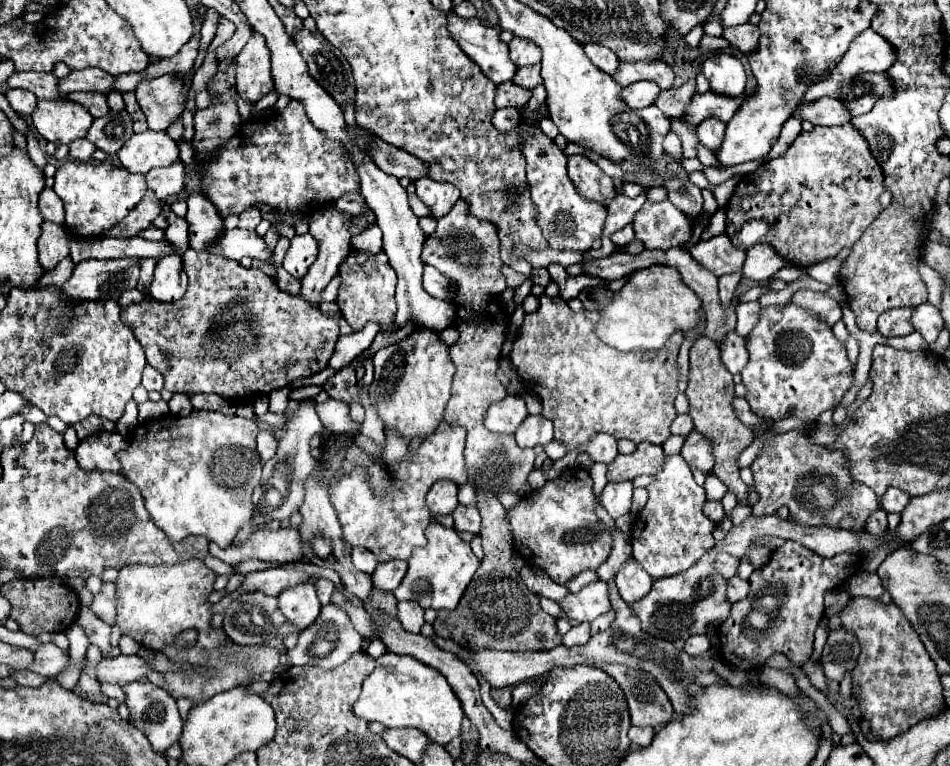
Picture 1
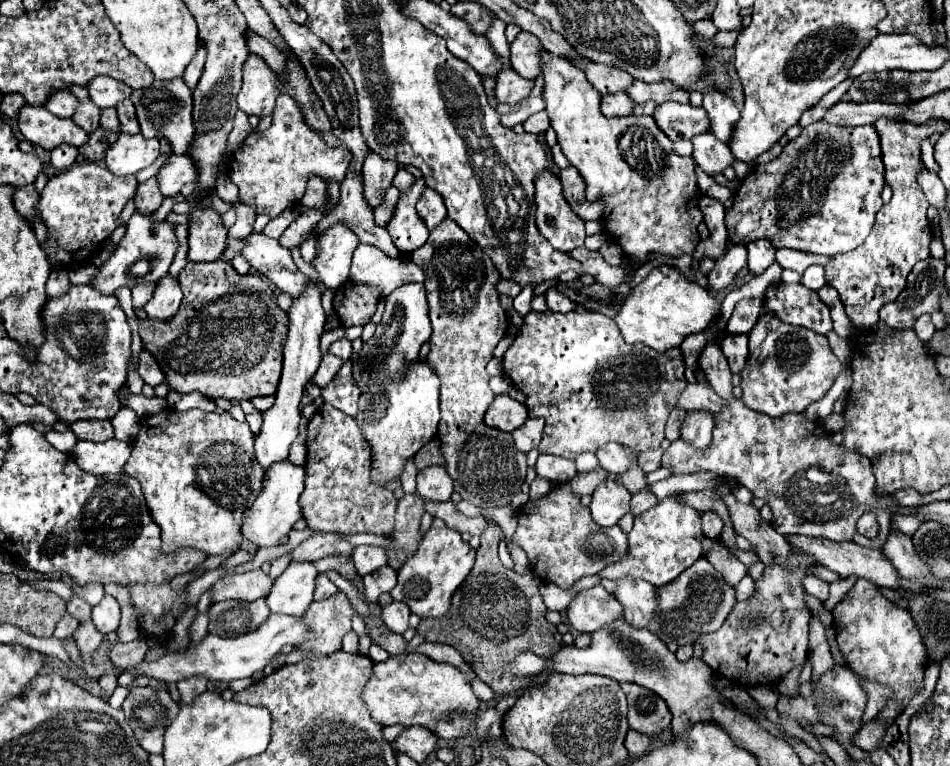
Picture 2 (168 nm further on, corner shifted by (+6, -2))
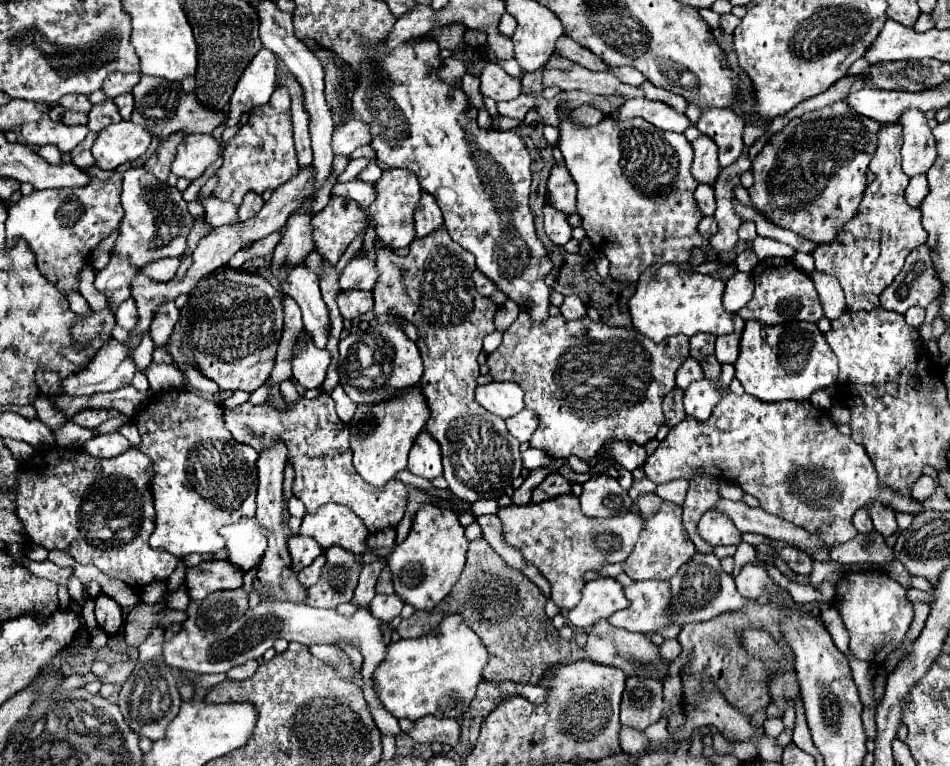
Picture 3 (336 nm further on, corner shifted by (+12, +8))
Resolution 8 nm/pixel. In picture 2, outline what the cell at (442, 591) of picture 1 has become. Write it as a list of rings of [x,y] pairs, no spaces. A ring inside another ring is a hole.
[[[435,518],[425,532],[417,552],[397,572],[397,586],[391,590],[393,600],[409,604],[411,612],[421,618],[439,618],[449,610],[451,596],[467,578],[475,562],[475,550],[461,540],[461,534],[447,528],[443,520]]]

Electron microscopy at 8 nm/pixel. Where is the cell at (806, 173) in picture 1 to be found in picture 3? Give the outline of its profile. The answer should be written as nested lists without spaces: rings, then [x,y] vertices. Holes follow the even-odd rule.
[[[845,100],[791,120],[765,144],[753,162],[751,170],[755,174],[755,184],[749,188],[749,196],[755,208],[763,212],[773,224],[793,230],[815,244],[831,242],[837,236],[837,230],[857,214],[867,186],[867,168],[877,150],[879,128],[879,122],[857,114]]]

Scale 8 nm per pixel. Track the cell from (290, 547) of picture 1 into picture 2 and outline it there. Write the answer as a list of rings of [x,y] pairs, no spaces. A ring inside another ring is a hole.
[[[315,534],[301,542],[297,548],[289,550],[287,554],[295,562],[313,562],[319,558],[325,558],[329,554],[341,554],[341,556],[351,556],[353,546],[345,542],[343,538],[335,534]]]

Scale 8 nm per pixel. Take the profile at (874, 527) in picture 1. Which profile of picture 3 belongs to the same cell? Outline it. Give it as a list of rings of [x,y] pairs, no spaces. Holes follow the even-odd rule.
[[[865,508],[857,510],[857,514],[853,516],[853,524],[855,524],[855,528],[859,532],[871,532],[873,530],[873,522],[871,522],[871,518],[869,518],[869,514],[867,514]]]

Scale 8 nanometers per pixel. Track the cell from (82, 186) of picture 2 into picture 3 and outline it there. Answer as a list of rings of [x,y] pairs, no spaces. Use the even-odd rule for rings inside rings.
[[[115,172],[107,180],[95,178],[85,188],[35,190],[29,196],[21,196],[19,202],[9,206],[5,250],[11,250],[17,240],[25,240],[35,254],[37,268],[59,288],[61,294],[79,292],[79,272],[85,268],[85,260],[101,240],[119,230],[123,220],[123,208],[119,200],[121,178],[123,176]]]

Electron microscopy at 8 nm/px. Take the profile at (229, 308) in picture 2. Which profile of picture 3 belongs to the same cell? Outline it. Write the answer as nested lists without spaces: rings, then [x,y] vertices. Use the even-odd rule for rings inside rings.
[[[223,266],[207,278],[203,278],[197,288],[189,294],[189,302],[181,310],[181,320],[173,330],[167,350],[173,354],[175,364],[193,364],[203,376],[213,380],[221,390],[245,390],[255,392],[267,382],[273,366],[277,344],[283,332],[283,292],[273,288],[263,276],[249,274],[243,270],[231,270]]]

